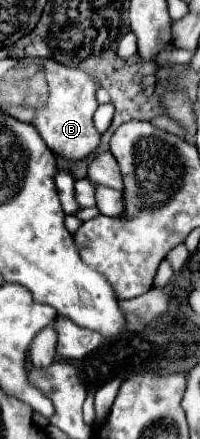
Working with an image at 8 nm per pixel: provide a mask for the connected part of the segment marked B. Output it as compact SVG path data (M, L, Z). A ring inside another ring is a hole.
M37 59L37 63L41 63L41 67L45 69L49 83L49 103L39 109L29 109L29 117L33 117L31 123L55 155L65 157L67 161L81 161L97 149L101 139L101 135L93 127L93 113L97 109L95 95L99 83L91 73L75 65L61 65L49 59Z

